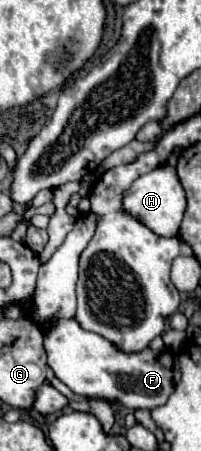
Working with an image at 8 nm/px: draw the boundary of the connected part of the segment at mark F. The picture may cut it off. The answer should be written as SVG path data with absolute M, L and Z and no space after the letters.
M63 318L51 324L51 328L45 332L45 350L47 362L55 376L65 382L75 394L115 400L131 410L153 410L157 406L163 406L179 384L179 360L177 352L173 352L171 348L155 352L147 346L141 352L127 354L107 338L83 330L79 322L75 322L75 318Z

